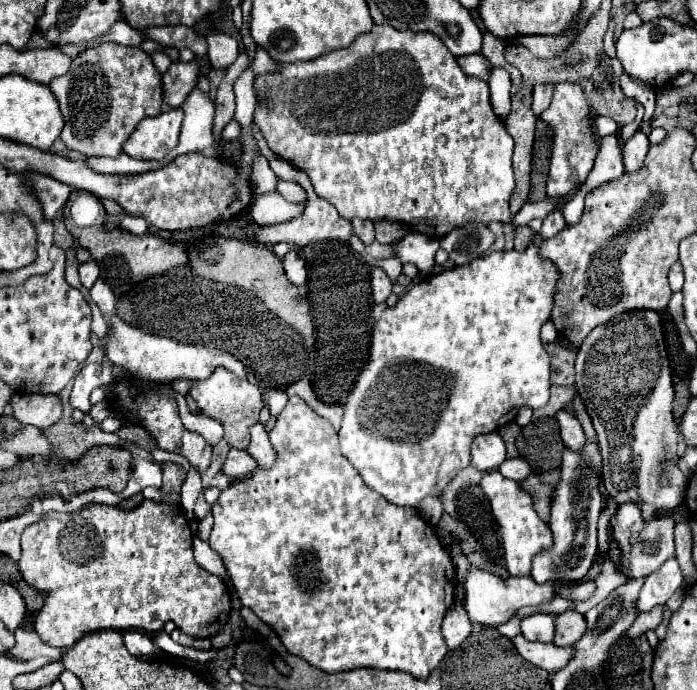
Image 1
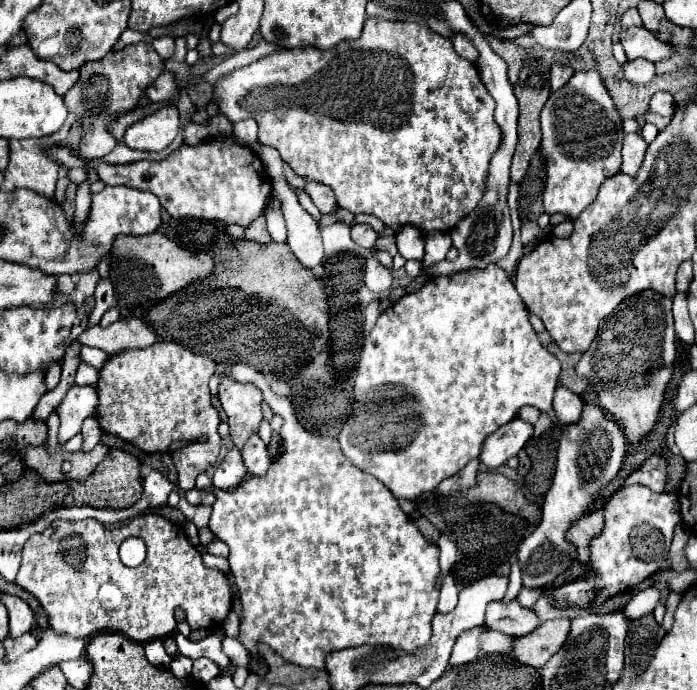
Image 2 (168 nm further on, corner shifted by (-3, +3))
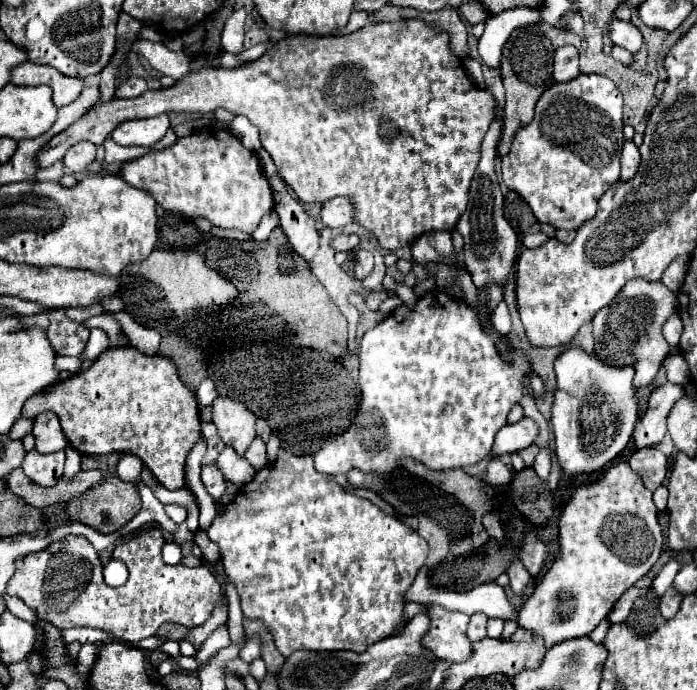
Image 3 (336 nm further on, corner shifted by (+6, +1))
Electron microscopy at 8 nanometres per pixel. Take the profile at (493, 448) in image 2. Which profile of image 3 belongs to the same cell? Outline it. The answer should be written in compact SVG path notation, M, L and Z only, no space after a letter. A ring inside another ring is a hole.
M531 419L507 423L497 431L491 455L501 457L501 455L517 453L517 451L529 447L535 441L535 435L537 435L537 425Z

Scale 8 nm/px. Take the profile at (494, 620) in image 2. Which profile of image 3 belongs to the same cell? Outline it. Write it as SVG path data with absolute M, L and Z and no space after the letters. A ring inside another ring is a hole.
M475 613L471 615L471 621L469 621L469 629L467 629L467 635L471 641L479 641L487 635L487 621L489 617L483 615L483 613Z

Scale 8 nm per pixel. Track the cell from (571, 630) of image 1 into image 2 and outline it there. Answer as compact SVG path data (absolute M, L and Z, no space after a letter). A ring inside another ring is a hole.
M552 619L540 623L530 635L516 637L512 651L508 653L514 661L540 669L558 649L564 645L570 629L570 619Z

